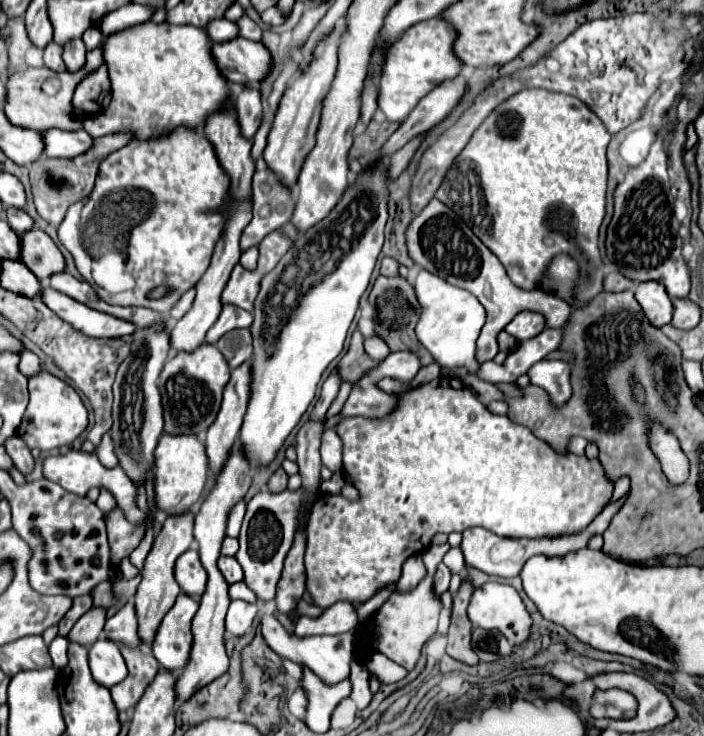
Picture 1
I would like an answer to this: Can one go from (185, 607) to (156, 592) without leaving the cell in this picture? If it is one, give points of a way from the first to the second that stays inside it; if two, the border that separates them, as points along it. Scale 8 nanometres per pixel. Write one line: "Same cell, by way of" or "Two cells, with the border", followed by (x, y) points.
Two cells, with the border (154, 636), (164, 615), (172, 608), (172, 605), (176, 602), (176, 597), (179, 597), (181, 592)

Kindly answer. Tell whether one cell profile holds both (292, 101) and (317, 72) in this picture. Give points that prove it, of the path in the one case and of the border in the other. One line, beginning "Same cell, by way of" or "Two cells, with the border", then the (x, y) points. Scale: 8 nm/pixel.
Same cell, by way of (304, 84)

